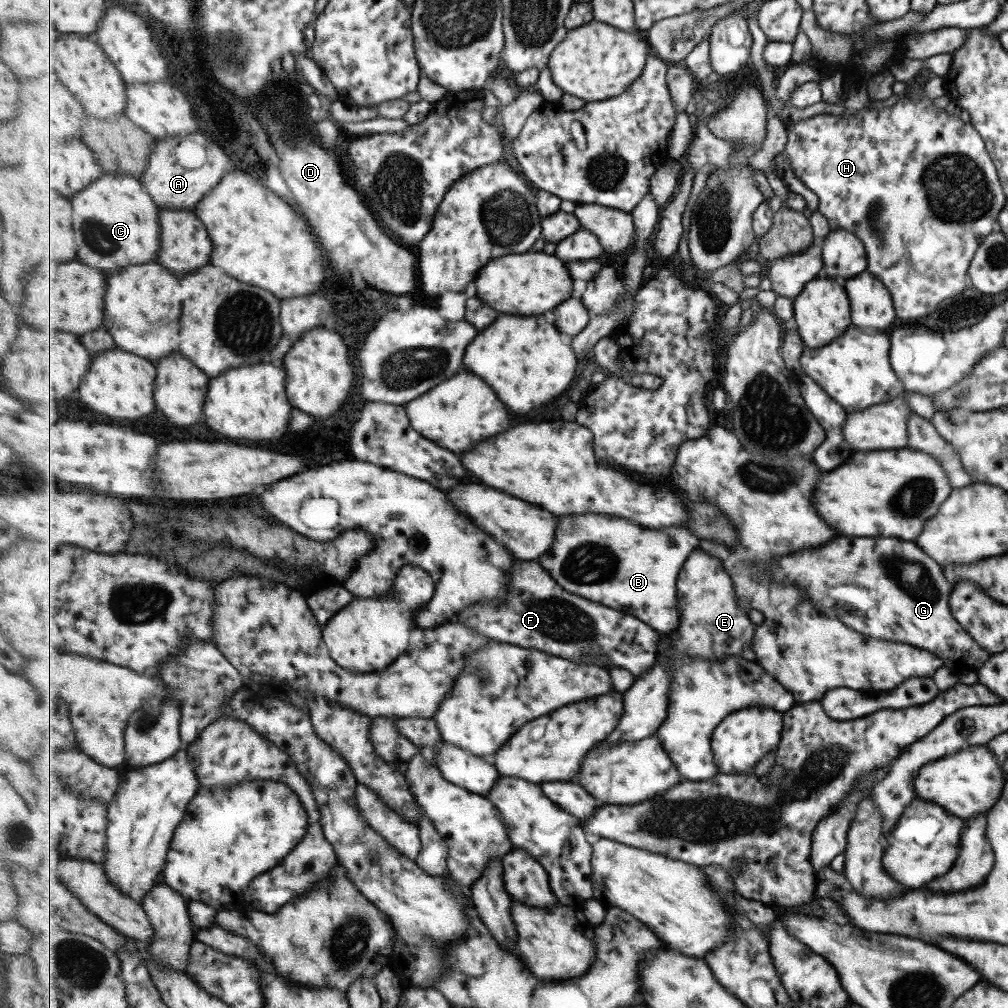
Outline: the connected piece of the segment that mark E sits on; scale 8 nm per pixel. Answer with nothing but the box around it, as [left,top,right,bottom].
[667,550,756,661]

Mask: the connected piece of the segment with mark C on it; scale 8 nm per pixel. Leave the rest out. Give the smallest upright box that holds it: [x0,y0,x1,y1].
[72,173,162,275]

